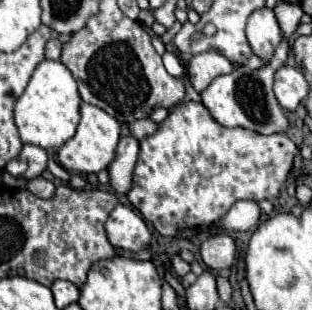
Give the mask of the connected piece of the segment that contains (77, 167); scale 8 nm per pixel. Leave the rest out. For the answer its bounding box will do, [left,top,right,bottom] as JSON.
[57,105,121,173]

